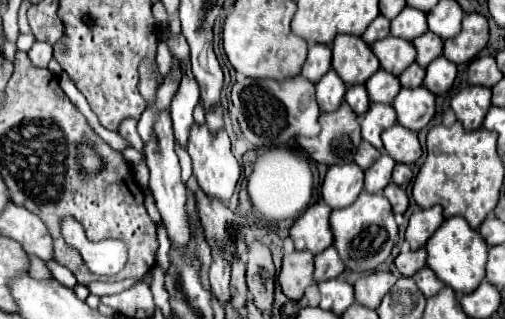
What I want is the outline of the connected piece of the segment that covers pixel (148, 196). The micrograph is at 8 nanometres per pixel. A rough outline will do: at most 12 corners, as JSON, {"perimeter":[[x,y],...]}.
{"perimeter":[[149,189],[145,191],[146,210],[154,222],[161,220]]}

